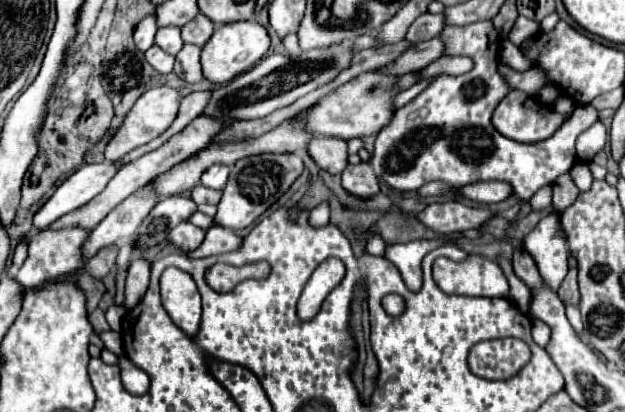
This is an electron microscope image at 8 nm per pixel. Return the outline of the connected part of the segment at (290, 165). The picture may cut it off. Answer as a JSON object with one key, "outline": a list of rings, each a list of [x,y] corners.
{"outline":[[[264,153],[236,161],[230,169],[230,177],[218,203],[214,223],[234,231],[252,225],[270,205],[274,205],[290,189],[290,185],[300,177],[302,169],[304,163],[296,153]]]}

